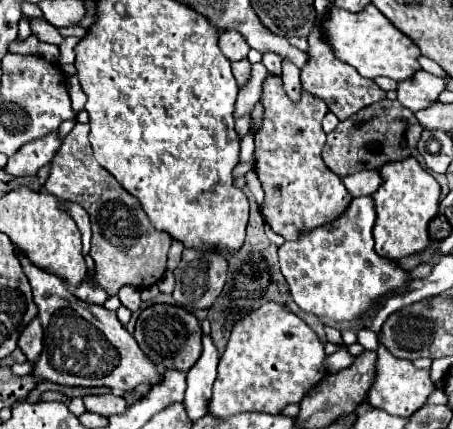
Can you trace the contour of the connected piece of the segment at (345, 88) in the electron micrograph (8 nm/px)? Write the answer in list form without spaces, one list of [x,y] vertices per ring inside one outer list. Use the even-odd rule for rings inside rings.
[[[317,25],[313,27],[311,35],[309,35],[309,63],[301,69],[301,83],[303,83],[303,89],[309,91],[311,95],[315,97],[321,97],[329,111],[335,113],[341,121],[355,115],[359,109],[371,105],[371,103],[377,103],[381,99],[385,99],[385,91],[381,87],[375,85],[373,79],[363,79],[355,67],[339,61],[333,51],[321,41],[319,37],[319,31],[317,31]]]

